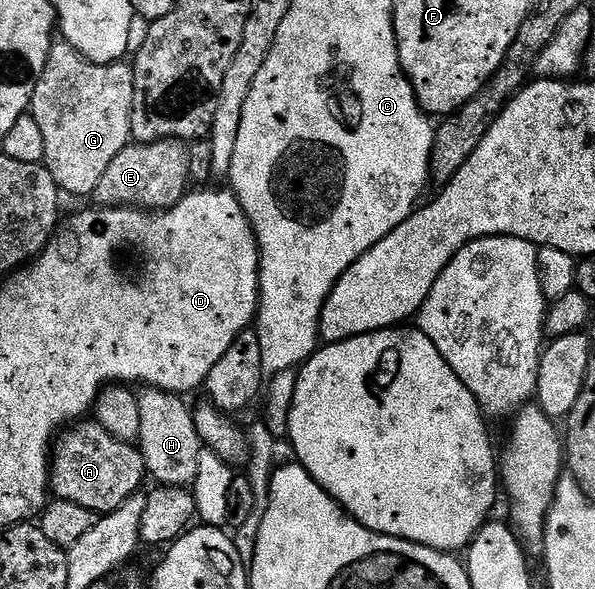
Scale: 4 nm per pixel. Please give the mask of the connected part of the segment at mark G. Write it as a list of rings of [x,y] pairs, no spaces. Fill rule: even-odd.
[[[56,42],[50,47],[48,62],[44,62],[44,74],[36,82],[34,97],[30,100],[29,111],[36,118],[36,123],[44,134],[44,167],[52,174],[59,189],[68,194],[76,194],[83,198],[93,197],[96,185],[100,183],[100,178],[108,170],[108,165],[116,159],[116,154],[124,150],[132,143],[132,98],[134,97],[134,70],[129,63],[115,62],[112,64],[97,64],[88,58],[84,58],[78,53],[71,44],[65,42]]]

